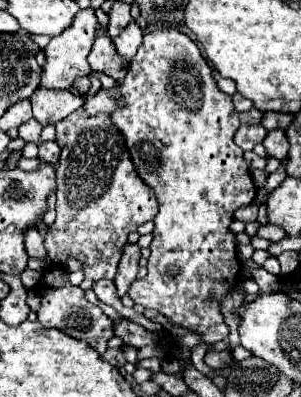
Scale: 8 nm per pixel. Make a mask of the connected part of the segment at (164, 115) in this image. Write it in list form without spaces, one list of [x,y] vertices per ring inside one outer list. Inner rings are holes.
[[[159,30],[145,32],[143,44],[139,46],[129,74],[113,90],[99,90],[95,96],[85,100],[89,114],[109,112],[117,128],[125,134],[131,160],[139,176],[149,184],[159,200],[159,212],[155,216],[155,238],[151,242],[151,256],[147,262],[149,274],[143,280],[135,280],[129,288],[129,296],[135,304],[155,308],[165,314],[173,324],[197,332],[207,344],[225,340],[229,330],[219,312],[219,300],[229,294],[237,284],[241,262],[237,258],[235,234],[229,230],[233,212],[239,206],[251,204],[255,198],[255,184],[249,176],[249,166],[243,160],[243,150],[233,142],[239,128],[239,112],[235,110],[231,96],[223,94],[213,78],[213,70],[201,56],[197,44],[183,32]],[[117,98],[125,98],[125,108],[117,108]],[[171,266],[181,268],[181,276],[171,278],[167,270]]]

